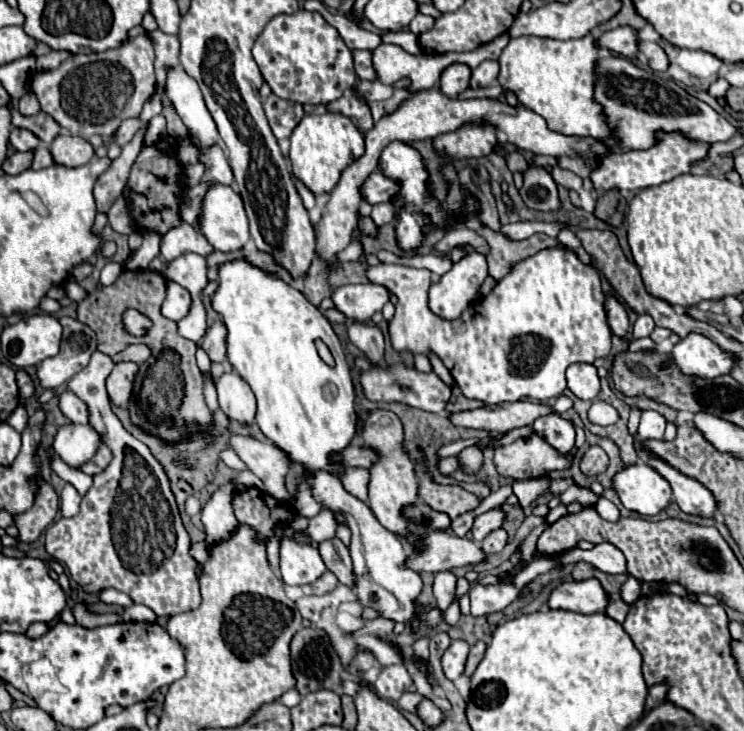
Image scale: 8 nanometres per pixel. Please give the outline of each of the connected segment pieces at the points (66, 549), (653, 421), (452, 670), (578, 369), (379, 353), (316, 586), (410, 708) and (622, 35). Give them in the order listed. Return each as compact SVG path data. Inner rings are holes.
M94 352L90 358L90 364L66 382L68 390L74 392L88 406L90 426L100 436L100 442L110 448L112 460L100 474L94 476L94 486L82 498L80 512L72 518L62 518L54 522L46 530L46 552L54 560L64 564L72 580L88 594L98 596L102 590L116 588L120 592L126 592L136 604L144 604L150 610L154 610L156 616L172 616L172 614L188 612L198 608L200 604L200 590L198 590L198 576L196 576L198 564L190 556L190 538L182 526L178 506L170 492L170 482L162 466L150 454L146 444L142 444L140 440L136 440L132 434L128 434L122 428L120 420L114 416L110 408L104 380L112 368L114 368L114 362L110 356L102 352ZM122 482L124 482L124 502L116 502L116 492Z
M646 410L646 412L642 412L642 418L640 418L638 438L640 440L662 440L664 428L666 428L666 418L660 416L658 412Z
M454 640L448 646L448 650L442 656L442 668L444 668L446 678L456 680L464 672L464 662L466 662L468 650L470 650L470 646L464 640Z
M572 364L566 370L568 388L580 400L594 400L600 392L600 378L592 364Z
M352 322L350 328L348 328L348 336L350 336L350 342L362 350L368 360L372 364L382 364L382 356L384 356L384 334L382 330L370 330L368 324L362 324L362 322Z
M326 570L314 584L306 584L306 586L302 586L302 590L304 590L304 594L326 594L326 592L334 590L336 584L338 584L338 578L330 570Z
M404 694L404 696L398 700L398 704L400 704L402 710L406 710L406 712L410 712L410 714L416 714L416 708L418 708L418 704L420 704L422 700L424 700L422 694Z
M616 28L616 30L604 32L598 38L598 46L612 50L620 56L634 58L636 56L636 32L632 28Z

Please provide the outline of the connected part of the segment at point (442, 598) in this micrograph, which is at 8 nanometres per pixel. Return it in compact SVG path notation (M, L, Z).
M448 570L438 572L434 578L434 596L440 610L446 610L450 606L450 602L454 600L454 590L456 590L456 576Z

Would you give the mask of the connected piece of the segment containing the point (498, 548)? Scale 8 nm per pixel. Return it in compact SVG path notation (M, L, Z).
M498 528L494 532L490 532L484 540L482 540L482 550L486 554L498 554L502 552L502 548L506 546L506 540L508 540L508 534L504 528Z

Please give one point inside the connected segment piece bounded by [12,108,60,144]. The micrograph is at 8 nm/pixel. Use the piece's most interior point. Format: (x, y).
(43, 126)

